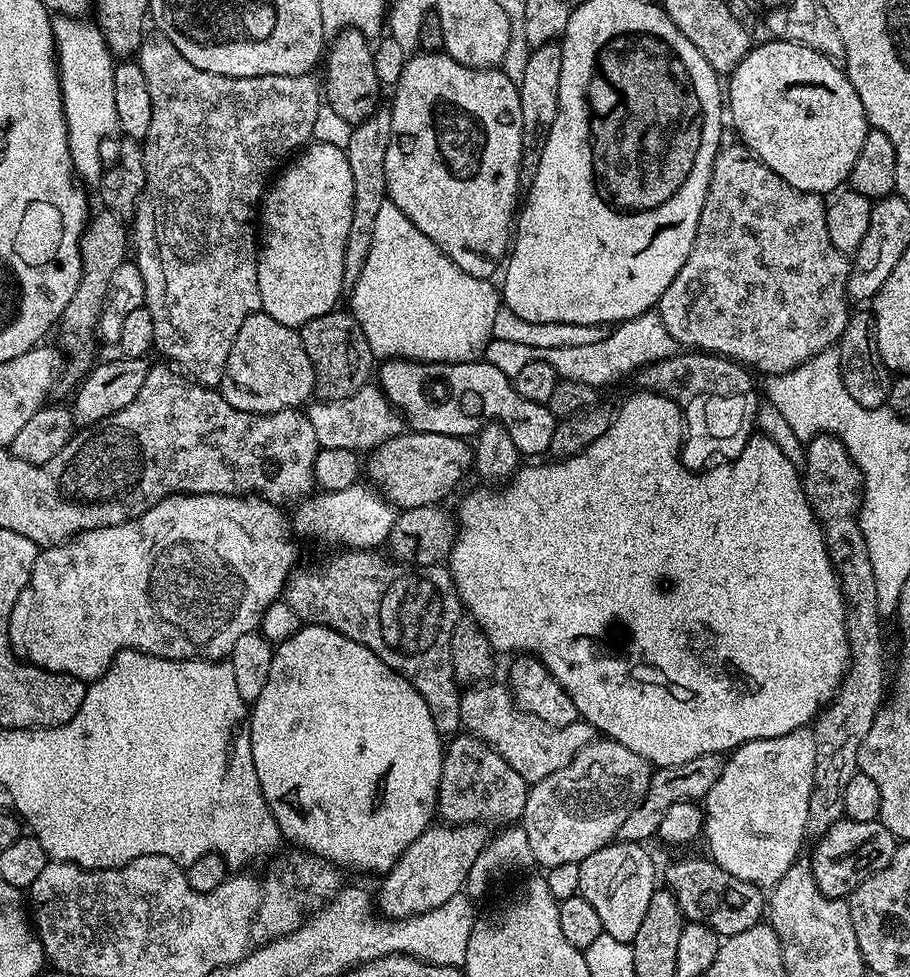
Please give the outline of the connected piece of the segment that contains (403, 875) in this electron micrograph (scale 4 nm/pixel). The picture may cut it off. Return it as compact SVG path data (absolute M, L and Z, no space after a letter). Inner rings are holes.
M447 822L437 826L429 826L398 858L398 862L383 877L380 884L380 900L378 896L378 908L385 917L393 920L405 920L407 916L417 916L423 912L434 910L442 906L442 902L450 902L450 898L461 895L465 891L470 874L470 866L474 866L478 854L482 854L484 847L488 845L490 832L483 824L454 824Z

